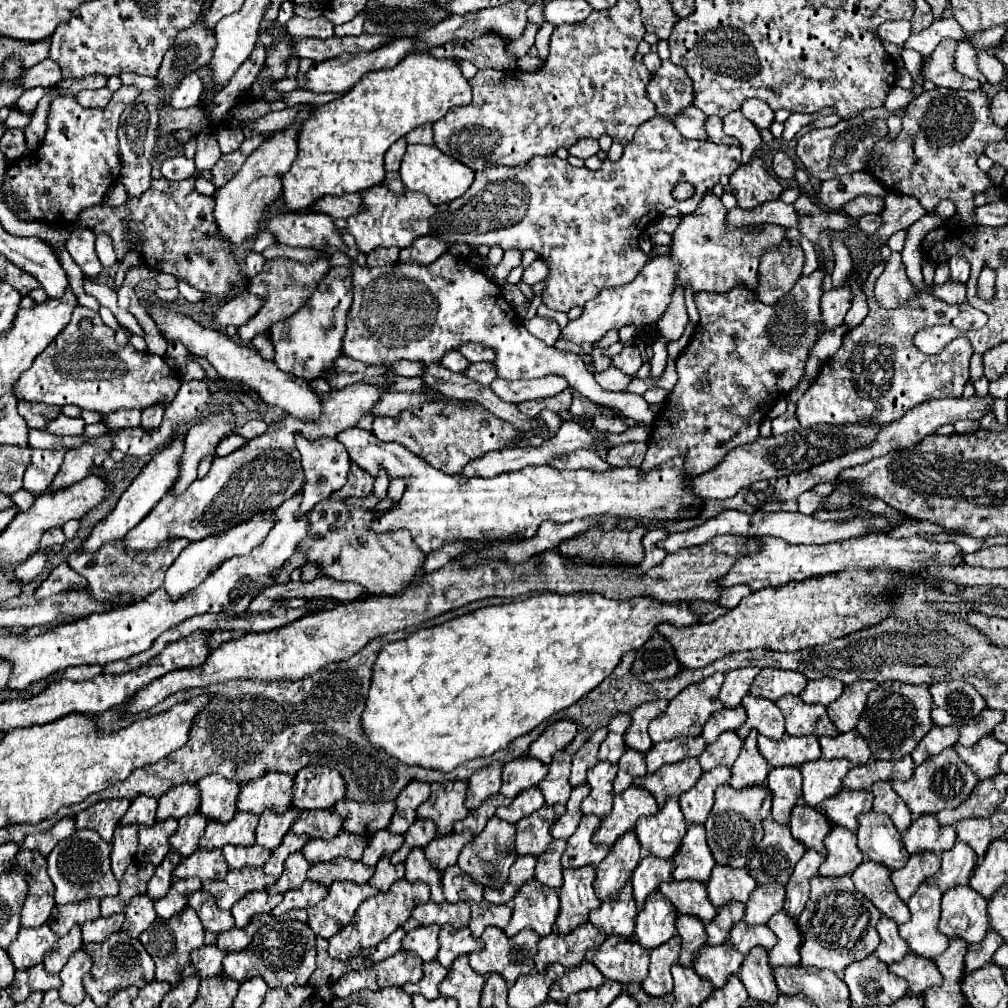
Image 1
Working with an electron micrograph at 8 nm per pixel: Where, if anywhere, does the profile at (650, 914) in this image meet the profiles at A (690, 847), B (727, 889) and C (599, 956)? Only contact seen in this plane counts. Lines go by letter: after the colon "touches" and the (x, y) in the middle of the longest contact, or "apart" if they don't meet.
A: apart
B: apart
C: touches (640, 944)

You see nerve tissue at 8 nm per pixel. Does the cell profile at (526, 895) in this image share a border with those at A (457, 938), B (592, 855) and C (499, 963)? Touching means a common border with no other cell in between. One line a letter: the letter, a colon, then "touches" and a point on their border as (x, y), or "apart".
A: apart
B: apart
C: touches (521, 931)

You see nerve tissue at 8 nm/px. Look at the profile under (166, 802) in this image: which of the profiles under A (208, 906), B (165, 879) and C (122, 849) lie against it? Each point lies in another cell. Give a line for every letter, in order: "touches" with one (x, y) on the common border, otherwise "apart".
A: apart
B: apart
C: apart

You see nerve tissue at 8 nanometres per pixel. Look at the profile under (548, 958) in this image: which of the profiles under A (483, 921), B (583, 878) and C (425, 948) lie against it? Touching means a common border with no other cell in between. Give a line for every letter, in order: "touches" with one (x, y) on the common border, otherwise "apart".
A: apart
B: touches (570, 930)
C: apart

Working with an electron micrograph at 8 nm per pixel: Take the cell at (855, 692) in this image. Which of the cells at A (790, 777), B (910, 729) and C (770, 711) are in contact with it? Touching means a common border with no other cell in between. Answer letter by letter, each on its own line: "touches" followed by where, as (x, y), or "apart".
A: apart
B: touches (864, 706)
C: apart

